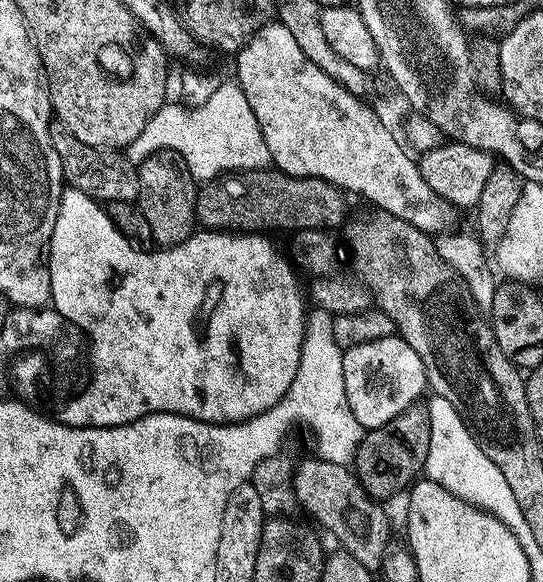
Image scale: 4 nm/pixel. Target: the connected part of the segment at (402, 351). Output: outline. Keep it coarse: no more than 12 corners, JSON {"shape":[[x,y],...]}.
{"shape":[[397,334],[342,352],[344,393],[363,429],[428,387]]}

